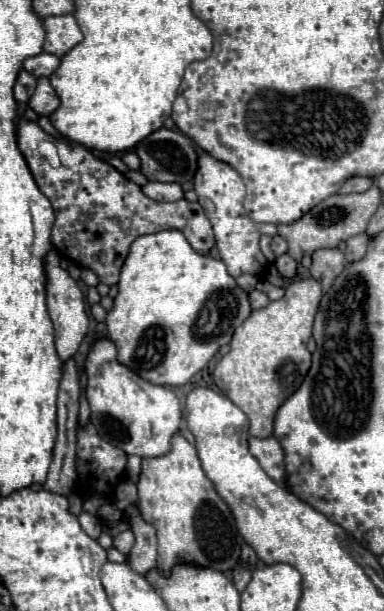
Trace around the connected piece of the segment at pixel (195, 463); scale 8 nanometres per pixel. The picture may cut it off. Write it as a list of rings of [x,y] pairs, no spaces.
[[[179,432],[171,438],[171,450],[165,456],[143,458],[137,482],[137,508],[145,522],[153,524],[159,540],[159,566],[169,572],[171,566],[183,558],[199,566],[209,566],[221,572],[231,570],[241,552],[243,538],[237,532],[235,518],[217,494],[213,482],[205,476],[195,446]]]

